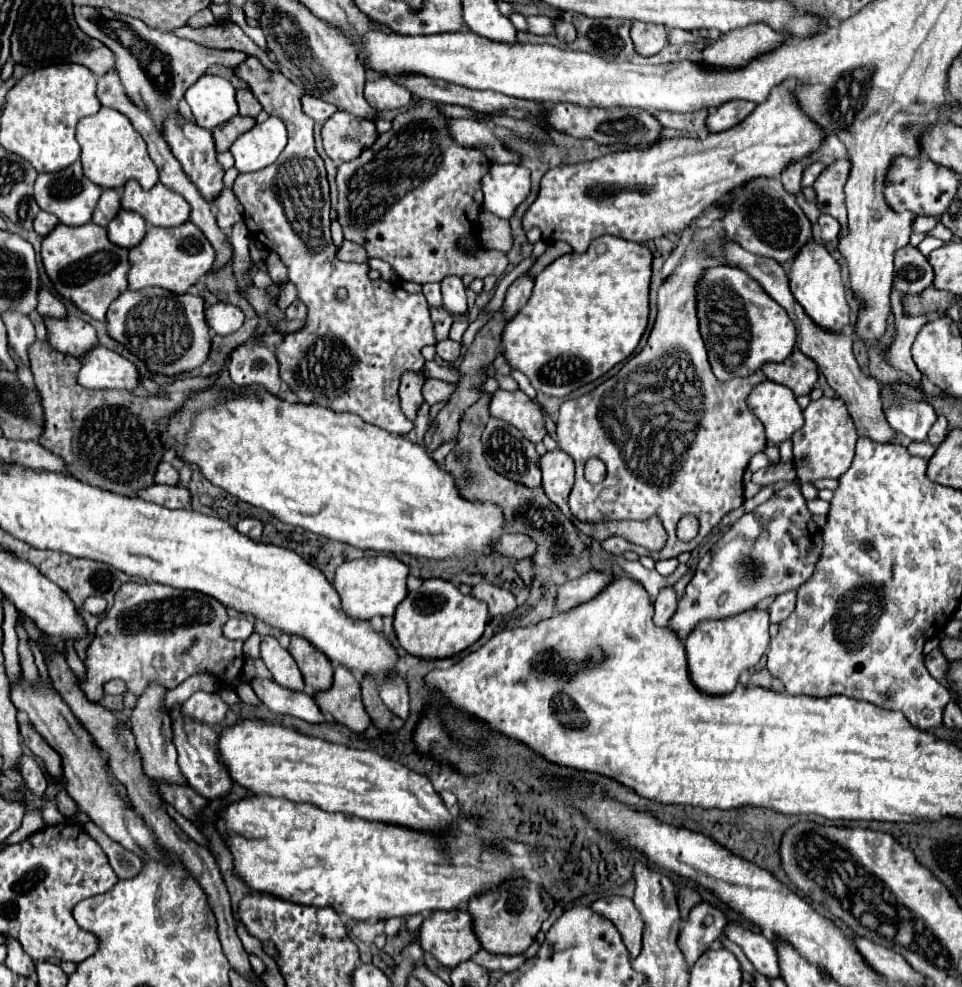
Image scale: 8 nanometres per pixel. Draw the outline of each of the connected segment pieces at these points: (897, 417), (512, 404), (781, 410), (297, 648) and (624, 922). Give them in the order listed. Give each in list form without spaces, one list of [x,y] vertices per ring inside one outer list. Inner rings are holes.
[[[881,385],[881,399],[883,399],[883,413],[897,433],[907,435],[913,441],[927,439],[927,433],[937,419],[935,409],[927,401],[909,401],[905,397],[893,401],[891,385]]]
[[[495,391],[489,407],[493,417],[499,417],[511,425],[515,425],[523,437],[533,443],[541,443],[547,435],[545,429],[545,413],[541,403],[527,397],[523,391]]]
[[[765,381],[757,385],[751,391],[747,405],[765,425],[767,441],[775,445],[791,439],[791,435],[803,427],[803,411],[795,401],[793,391],[779,383]]]
[[[291,635],[291,643],[287,651],[295,657],[305,677],[307,689],[313,689],[317,693],[317,691],[327,691],[327,687],[331,687],[333,667],[327,655],[323,655],[317,647],[313,647],[305,637],[297,637],[297,635]]]
[[[605,897],[605,899],[597,899],[591,903],[591,909],[595,913],[605,915],[607,919],[611,919],[615,923],[615,927],[619,929],[631,957],[635,959],[641,951],[641,937],[643,937],[643,919],[637,911],[637,907],[633,905],[633,901],[629,897]]]

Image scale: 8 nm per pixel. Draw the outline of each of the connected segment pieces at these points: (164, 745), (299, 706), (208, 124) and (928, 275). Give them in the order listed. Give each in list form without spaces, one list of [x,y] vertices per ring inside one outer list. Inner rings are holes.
[[[149,683],[143,691],[143,697],[137,699],[135,709],[129,717],[129,727],[135,735],[135,741],[139,745],[139,753],[143,753],[143,769],[147,769],[147,775],[151,779],[163,777],[163,781],[185,781],[179,765],[177,765],[177,749],[171,741],[171,717],[165,707],[165,693],[167,689],[159,683]]]
[[[251,679],[251,687],[255,695],[261,699],[265,707],[269,707],[273,713],[293,715],[299,719],[305,719],[309,723],[323,723],[325,717],[319,711],[315,699],[307,695],[305,691],[291,693],[289,689],[283,689],[281,685],[275,685],[271,679]]]
[[[203,75],[187,89],[185,99],[191,105],[197,125],[203,129],[213,129],[237,115],[235,87],[223,77]]]
[[[913,245],[895,251],[893,287],[899,293],[921,293],[933,283],[933,267],[927,257]]]

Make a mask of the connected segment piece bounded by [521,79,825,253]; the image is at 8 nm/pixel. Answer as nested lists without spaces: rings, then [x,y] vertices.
[[[783,81],[743,123],[729,131],[707,135],[705,139],[661,139],[653,147],[617,151],[593,161],[551,167],[541,179],[537,199],[523,215],[523,229],[529,231],[531,227],[539,227],[545,243],[549,243],[551,235],[555,241],[567,241],[575,253],[587,251],[589,243],[601,235],[615,235],[627,241],[647,243],[667,233],[681,233],[695,217],[703,213],[703,209],[723,201],[723,197],[733,189],[743,187],[747,181],[757,177],[779,177],[791,163],[809,157],[821,147],[825,133],[807,113],[803,113],[795,89],[799,89],[799,81]]]

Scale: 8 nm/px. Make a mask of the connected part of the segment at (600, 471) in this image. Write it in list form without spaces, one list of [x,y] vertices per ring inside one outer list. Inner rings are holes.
[[[591,458],[585,464],[584,475],[592,484],[601,483],[606,476],[606,467],[598,458]]]

